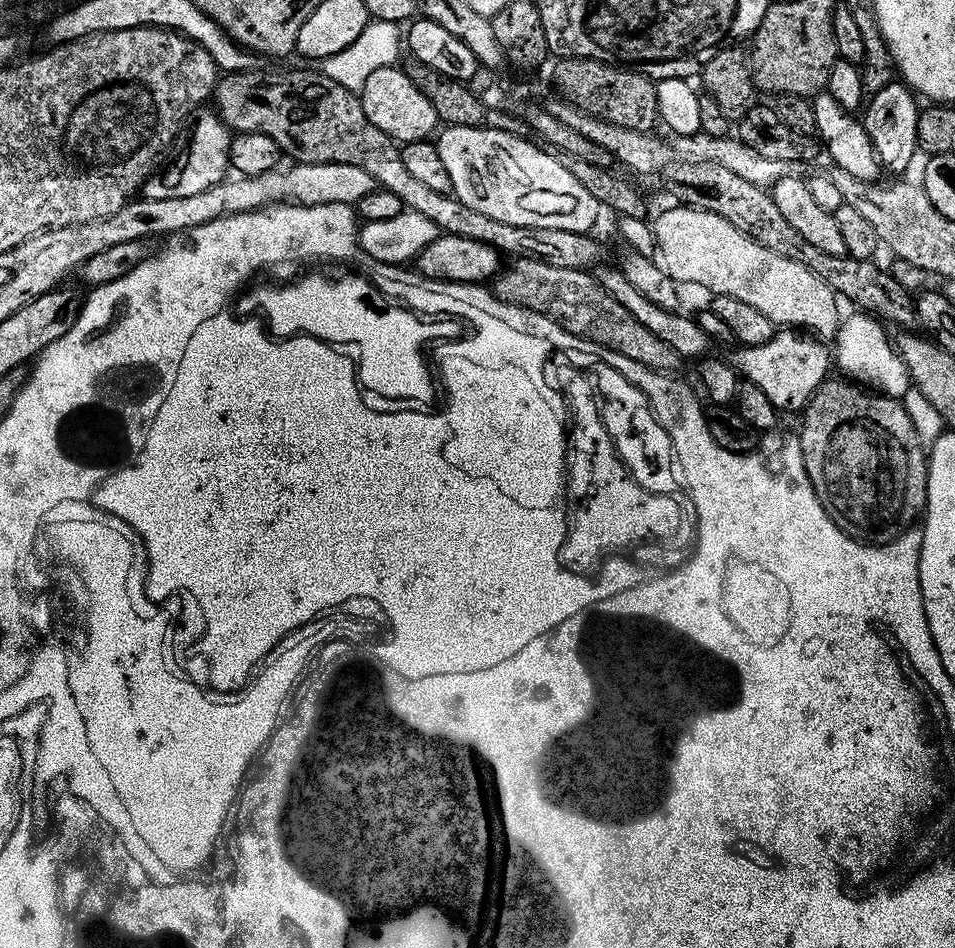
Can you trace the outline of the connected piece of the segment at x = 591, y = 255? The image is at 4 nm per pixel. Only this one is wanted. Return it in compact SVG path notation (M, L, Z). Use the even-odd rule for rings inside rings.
M257 66L247 72L229 72L219 77L214 89L215 100L215 111L233 133L266 134L266 138L274 138L285 157L293 156L293 161L302 164L346 162L350 166L360 166L376 179L379 187L390 190L390 194L398 194L407 211L430 218L441 233L486 242L505 257L546 262L550 266L562 266L562 270L592 270L601 263L600 244L595 235L574 230L510 226L510 222L498 222L498 218L490 218L466 206L455 195L439 196L429 190L402 166L401 145L366 118L359 95L334 82L334 78L325 76L323 71L267 72L263 66Z

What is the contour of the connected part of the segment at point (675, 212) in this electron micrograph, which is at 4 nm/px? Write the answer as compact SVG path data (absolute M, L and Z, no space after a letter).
M675 207L666 209L656 222L654 221L658 260L673 280L681 285L701 284L702 287L709 288L709 293L717 296L730 294L730 298L742 298L742 302L766 314L766 318L770 318L777 326L787 326L793 330L807 330L820 338L835 337L842 323L840 308L836 305L838 296L818 274L812 273L794 258L783 257L759 245L754 238L747 236L718 214L703 212L701 208Z

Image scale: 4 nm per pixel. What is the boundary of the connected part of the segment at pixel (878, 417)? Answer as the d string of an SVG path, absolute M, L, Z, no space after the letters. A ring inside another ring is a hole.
M828 378L816 389L816 392L809 398L808 404L802 409L804 421L798 427L800 437L800 449L806 466L808 480L814 486L814 494L818 502L826 510L826 514L838 525L839 528L854 539L870 544L886 544L895 540L900 533L913 527L921 519L928 502L928 456L926 455L925 441L921 440L918 430L914 430L914 422L910 422L910 414L906 414L903 403L899 399L883 394L877 394L867 387L856 382L849 382L847 379L839 378L833 380Z

